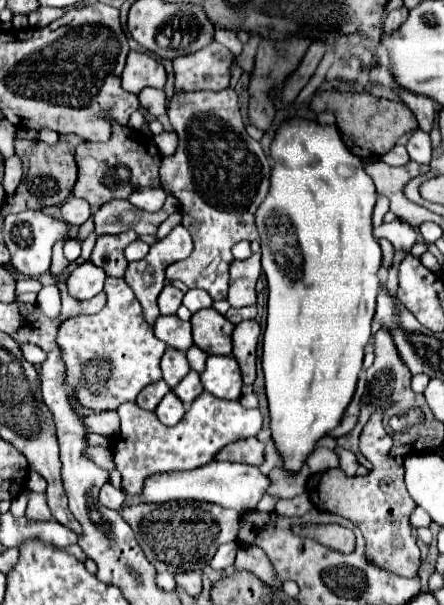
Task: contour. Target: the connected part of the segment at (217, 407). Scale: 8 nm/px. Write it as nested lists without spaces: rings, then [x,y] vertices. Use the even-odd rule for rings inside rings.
[[[203,391],[185,417],[175,427],[165,427],[153,411],[145,411],[135,403],[123,403],[119,409],[121,433],[113,447],[117,471],[123,477],[123,489],[131,495],[139,495],[145,477],[165,471],[189,471],[213,461],[213,455],[227,443],[253,437],[261,431],[263,417],[259,409],[245,409],[239,401],[223,401]]]

